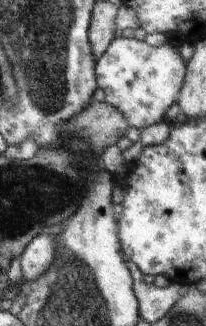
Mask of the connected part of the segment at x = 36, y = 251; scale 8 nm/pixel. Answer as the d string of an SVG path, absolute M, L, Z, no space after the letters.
M39 234L27 245L21 255L23 280L32 281L44 275L56 258L56 240L54 235Z

